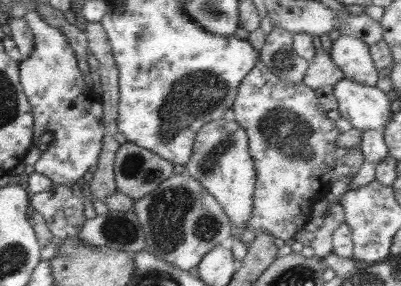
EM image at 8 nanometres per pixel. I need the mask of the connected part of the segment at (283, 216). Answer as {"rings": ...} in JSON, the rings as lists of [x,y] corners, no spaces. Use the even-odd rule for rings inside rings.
{"rings":[[[262,61],[240,82],[238,96],[231,109],[235,121],[244,127],[248,135],[249,153],[256,167],[256,190],[248,230],[255,233],[264,230],[282,241],[294,239],[311,222],[314,204],[329,194],[332,184],[344,178],[354,178],[360,172],[364,162],[362,151],[358,146],[343,148],[336,145],[335,140],[340,136],[338,126],[324,113],[314,91],[303,81],[288,83],[280,79]]]}

